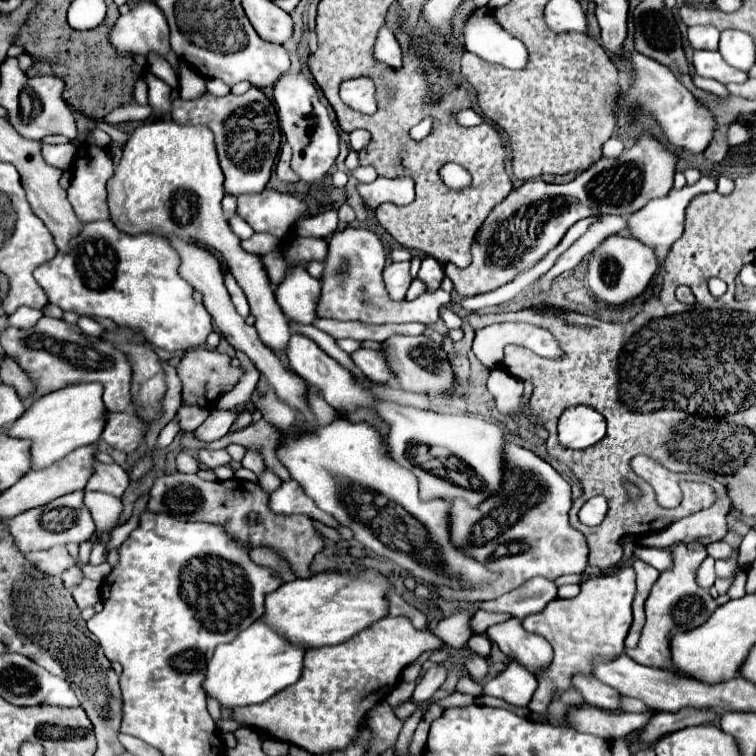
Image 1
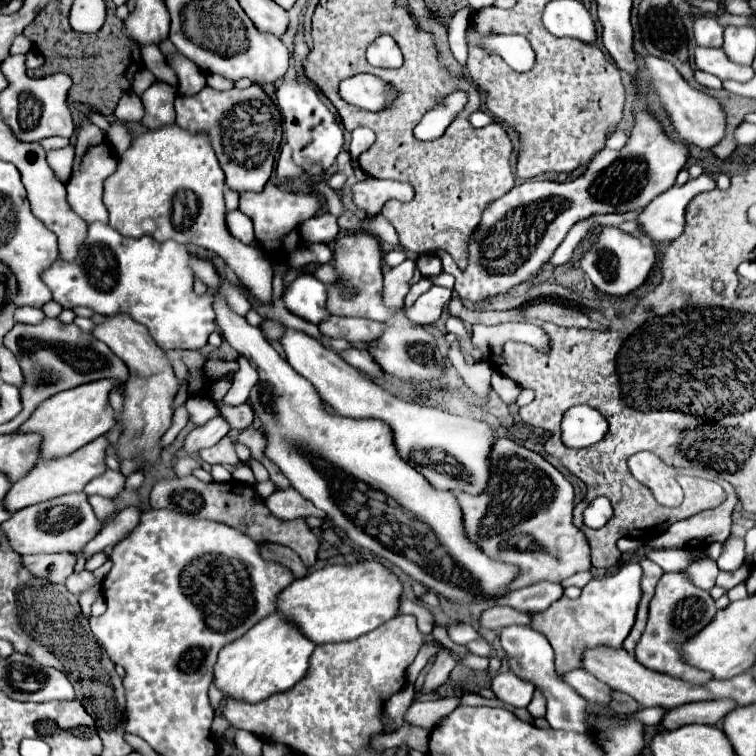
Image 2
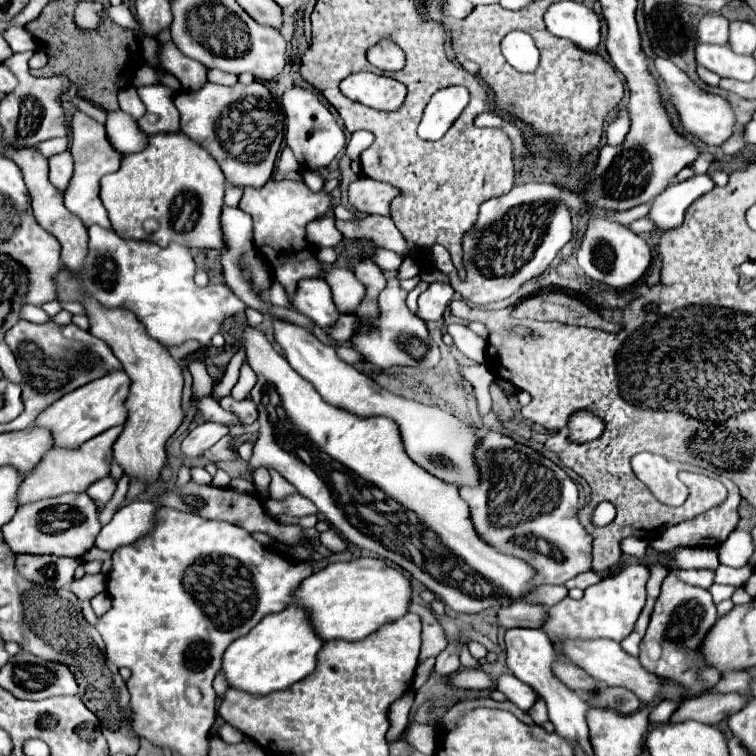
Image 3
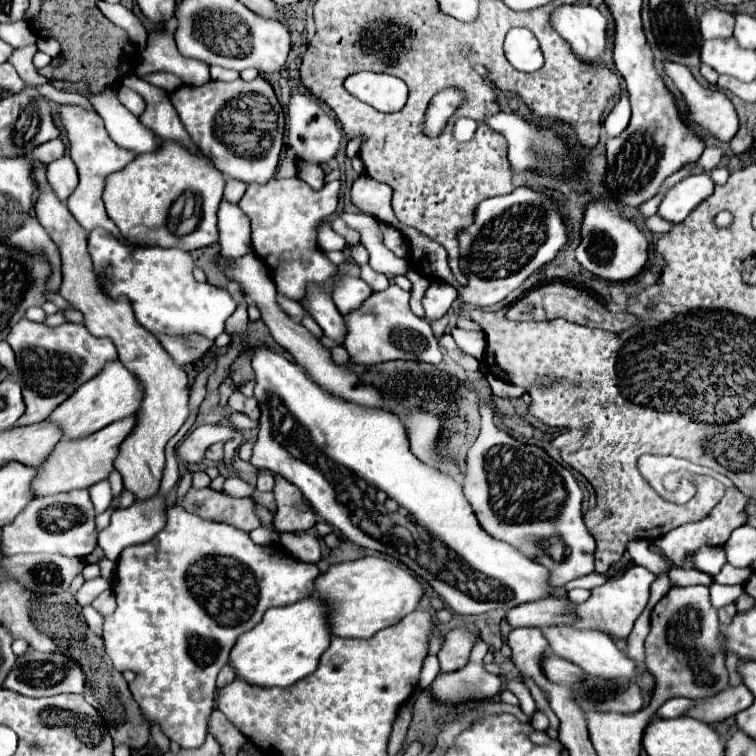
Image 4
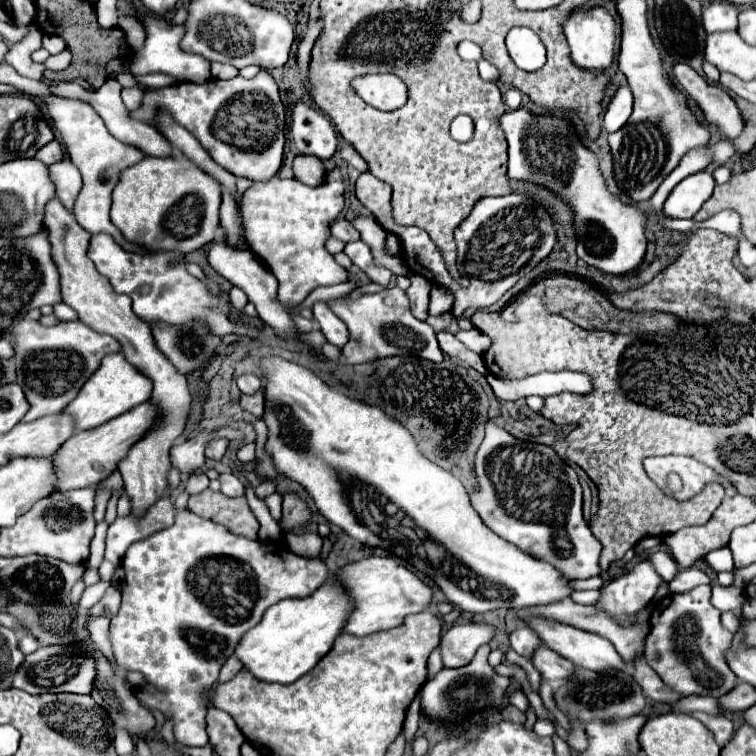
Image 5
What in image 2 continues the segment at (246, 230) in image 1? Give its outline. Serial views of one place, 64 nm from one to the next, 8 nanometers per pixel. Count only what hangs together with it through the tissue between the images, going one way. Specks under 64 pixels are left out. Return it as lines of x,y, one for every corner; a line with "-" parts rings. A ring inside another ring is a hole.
240,210
228,212
228,214
226,214
226,224
228,224
228,230
232,232
232,236
236,236
240,242
250,244
250,242
254,240
252,222
250,222
248,216
244,216

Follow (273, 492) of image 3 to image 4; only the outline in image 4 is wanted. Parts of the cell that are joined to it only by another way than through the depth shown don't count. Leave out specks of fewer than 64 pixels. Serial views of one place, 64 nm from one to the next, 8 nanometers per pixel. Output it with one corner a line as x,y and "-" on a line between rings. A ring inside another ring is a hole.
274,474
274,498
276,498
276,516
274,528
280,532
302,532
310,530
316,524
316,514
310,510
302,510
302,494
280,474

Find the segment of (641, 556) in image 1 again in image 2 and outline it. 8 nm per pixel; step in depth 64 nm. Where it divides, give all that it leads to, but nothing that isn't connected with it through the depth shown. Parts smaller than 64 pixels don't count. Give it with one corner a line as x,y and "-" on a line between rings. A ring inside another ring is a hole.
648,550
646,558
656,562
664,572
684,570
690,564
690,554
686,550

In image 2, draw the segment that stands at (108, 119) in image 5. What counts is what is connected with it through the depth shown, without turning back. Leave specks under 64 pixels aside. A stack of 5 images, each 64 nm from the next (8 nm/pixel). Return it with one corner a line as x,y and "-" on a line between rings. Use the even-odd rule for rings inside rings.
114,122
114,124
110,126
110,132
106,134
106,138
108,138
112,150
114,150
118,156
120,156
122,152
126,152
126,148
128,148
128,144
130,144
128,130
126,130
122,124
118,124
118,122

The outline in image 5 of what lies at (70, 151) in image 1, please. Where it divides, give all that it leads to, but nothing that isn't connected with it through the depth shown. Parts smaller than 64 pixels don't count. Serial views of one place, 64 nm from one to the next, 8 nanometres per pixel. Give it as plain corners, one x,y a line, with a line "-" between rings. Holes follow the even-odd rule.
64,158
64,160
56,162
56,164
50,164
48,172
50,172
50,178
52,178
54,188
56,188
56,198
68,210
72,210
74,198
82,188
82,178
80,178
78,168
72,164
72,160

